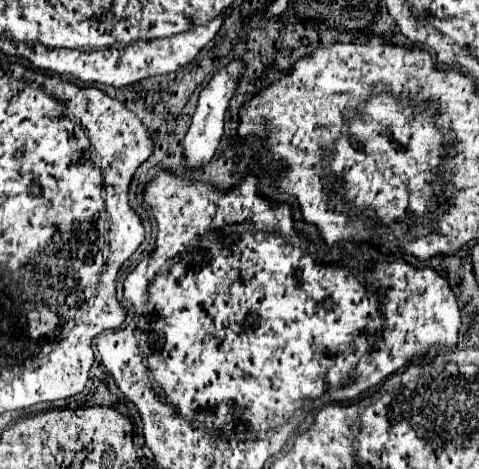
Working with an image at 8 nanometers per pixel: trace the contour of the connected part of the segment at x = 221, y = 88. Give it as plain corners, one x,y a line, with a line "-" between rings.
232,60
224,70
220,70
212,80
210,84
202,90
200,94
200,100
198,100
198,108
196,108
196,114
192,118
192,124
190,124
190,130
184,138
184,168
186,170
196,170
196,168
204,168
218,144
220,144
220,138
222,138
222,132
224,132
224,114
226,114
226,108
228,108
228,102
236,90
236,84
238,84
238,78
242,76
242,70
244,66
236,60

